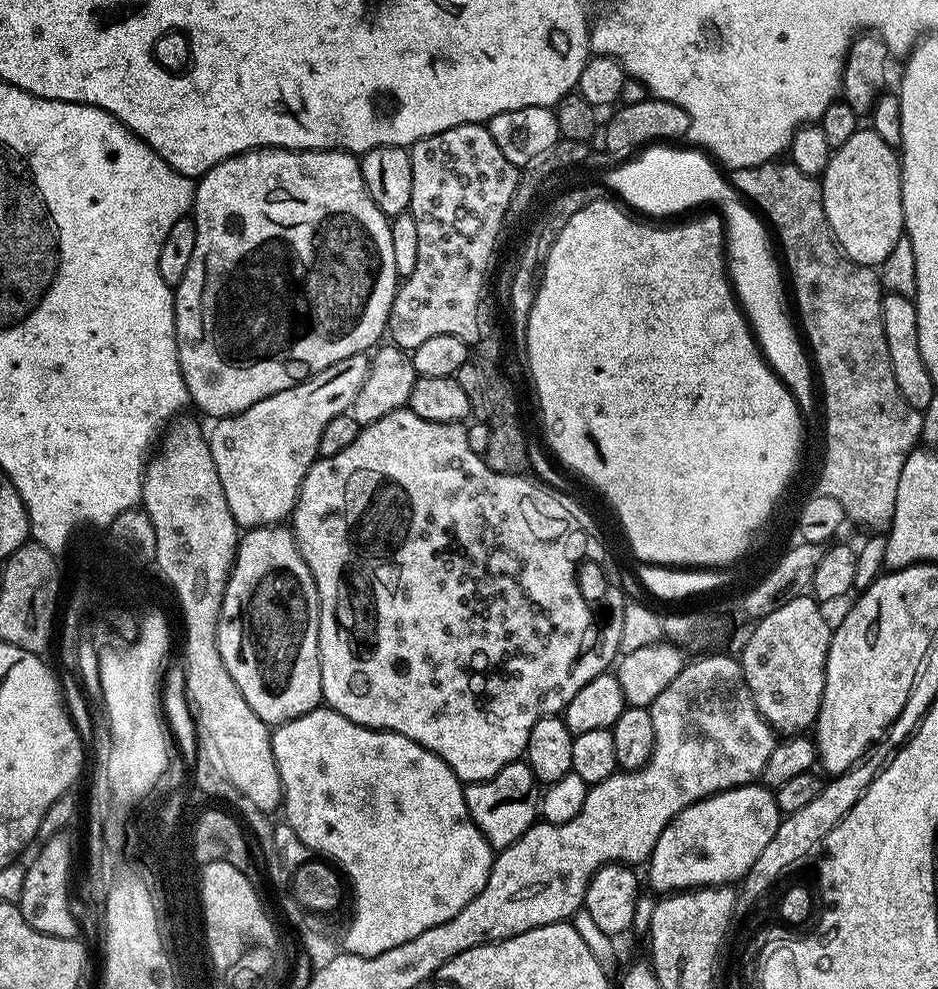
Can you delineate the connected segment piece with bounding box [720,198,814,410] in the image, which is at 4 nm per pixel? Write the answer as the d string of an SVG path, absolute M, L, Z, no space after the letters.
M738 198L723 203L720 214L725 223L725 257L729 281L741 311L744 312L769 367L792 393L797 407L807 410L812 404L812 388L814 392L812 364L793 319L791 322L789 316L782 310L780 274L768 244L767 229L763 221L758 220L759 215Z

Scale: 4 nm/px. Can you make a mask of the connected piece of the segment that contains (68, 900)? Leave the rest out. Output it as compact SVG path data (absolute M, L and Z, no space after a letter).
M57 834L43 841L40 853L27 865L25 881L18 901L22 918L34 930L54 938L77 939L76 916L72 913L72 840L68 834Z

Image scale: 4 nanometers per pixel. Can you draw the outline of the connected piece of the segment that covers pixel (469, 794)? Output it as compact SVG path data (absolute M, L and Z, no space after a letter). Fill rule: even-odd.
M523 759L515 760L498 770L494 778L464 784L464 797L470 818L496 850L509 848L515 840L522 838L522 834L526 834L528 828L537 823L541 795L542 788L534 770Z

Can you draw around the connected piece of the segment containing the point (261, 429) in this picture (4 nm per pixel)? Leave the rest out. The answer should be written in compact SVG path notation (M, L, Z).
M363 352L350 354L350 358L342 358L342 362L334 362L334 366L326 366L326 370L310 379L290 386L290 390L270 394L270 398L254 402L254 406L236 416L225 416L213 423L216 425L207 442L218 470L218 482L222 482L222 494L226 494L226 506L230 506L230 514L237 526L244 530L265 528L267 524L280 524L291 517L302 482L312 463L320 456L318 442L322 438L322 430L326 430L330 418L338 418L351 409L368 373L368 361L369 357Z

